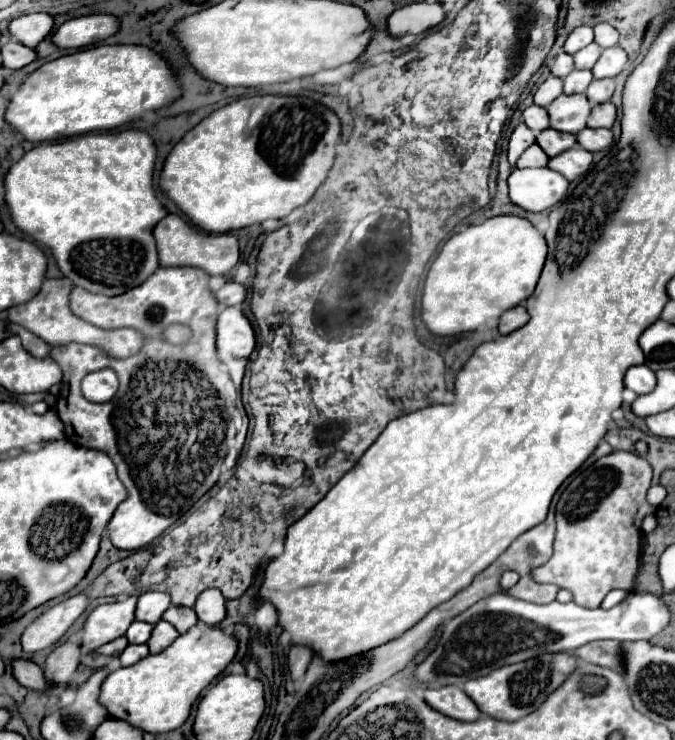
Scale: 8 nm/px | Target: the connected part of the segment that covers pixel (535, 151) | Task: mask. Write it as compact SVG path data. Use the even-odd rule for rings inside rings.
M533 144L521 154L521 158L517 160L517 168L539 168L539 166L547 166L547 162L549 156L537 144Z

